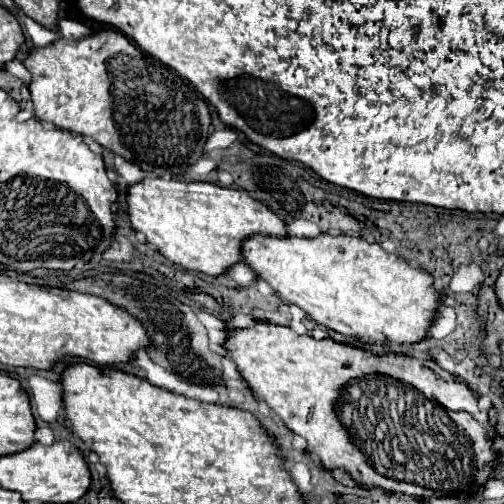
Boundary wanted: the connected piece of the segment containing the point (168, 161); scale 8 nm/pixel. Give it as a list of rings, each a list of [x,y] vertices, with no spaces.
[[[100,30],[78,42],[60,38],[46,48],[34,48],[24,66],[32,74],[30,96],[36,118],[72,134],[90,136],[100,146],[140,166],[146,174],[184,176],[192,164],[204,156],[204,144],[210,136],[210,110],[204,96],[182,76],[156,58],[140,52],[122,32]]]

